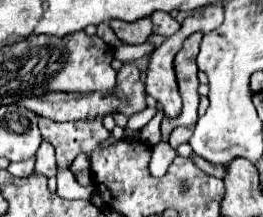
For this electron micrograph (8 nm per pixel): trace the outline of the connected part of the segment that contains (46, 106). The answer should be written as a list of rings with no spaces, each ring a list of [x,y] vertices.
[[[125,63],[119,71],[117,71],[117,85],[115,89],[109,93],[63,93],[63,91],[55,91],[55,93],[43,93],[39,97],[27,97],[21,99],[19,105],[31,109],[33,113],[37,113],[39,117],[47,117],[51,121],[81,121],[81,119],[95,119],[95,117],[105,117],[105,115],[115,115],[115,113],[123,113],[127,117],[143,111],[145,105],[145,85],[139,77],[139,69],[133,63]]]

